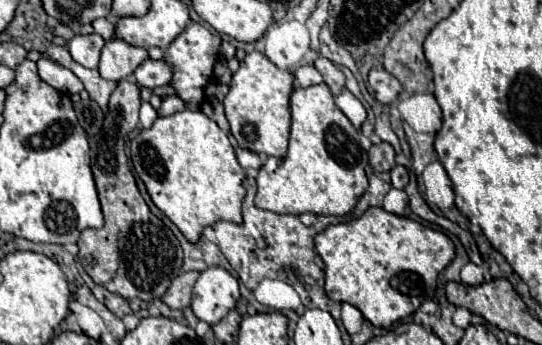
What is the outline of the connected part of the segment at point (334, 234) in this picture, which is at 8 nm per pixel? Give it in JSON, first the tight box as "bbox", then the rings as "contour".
{"bbox":[315,208,455,328],"contour":[[[367,208],[351,222],[331,224],[315,236],[315,248],[325,262],[325,292],[331,300],[353,304],[377,328],[389,328],[401,318],[413,314],[421,302],[431,300],[439,272],[455,258],[455,246],[447,234],[427,228],[411,218],[385,212],[383,208]]]}

